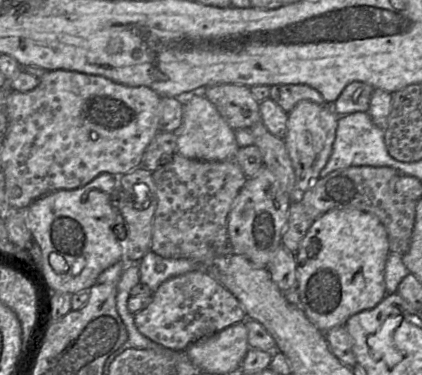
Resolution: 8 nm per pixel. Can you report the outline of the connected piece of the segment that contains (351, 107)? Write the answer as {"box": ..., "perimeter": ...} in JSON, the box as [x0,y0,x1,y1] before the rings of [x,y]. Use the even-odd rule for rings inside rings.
{"box":[332,81,374,116],"perimeter":[[[359,81],[351,82],[332,104],[333,111],[338,116],[345,116],[356,112],[367,112],[374,90],[369,84]]]}

